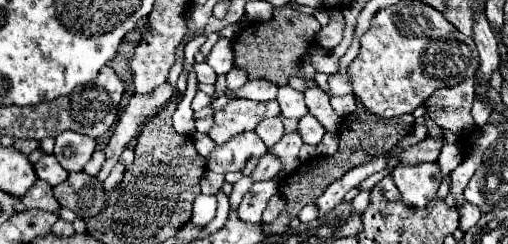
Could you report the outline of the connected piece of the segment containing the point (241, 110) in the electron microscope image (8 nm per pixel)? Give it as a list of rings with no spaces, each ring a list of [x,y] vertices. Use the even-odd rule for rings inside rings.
[[[230,100],[222,110],[214,114],[214,126],[208,130],[208,136],[216,144],[228,142],[240,132],[254,130],[264,118],[280,116],[280,106],[276,100],[254,102],[254,100]]]

